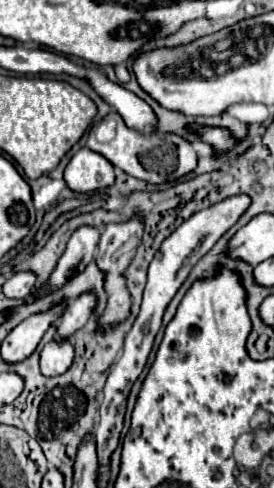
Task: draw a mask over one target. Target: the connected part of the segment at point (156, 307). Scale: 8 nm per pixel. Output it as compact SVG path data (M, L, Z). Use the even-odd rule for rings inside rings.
M232 195L228 199L222 199L220 203L214 203L198 213L194 213L190 219L186 219L170 237L164 239L162 247L158 249L156 257L150 263L148 269L148 283L144 289L144 299L142 299L142 307L140 313L132 325L132 329L126 335L124 341L124 351L120 355L120 361L114 363L108 381L104 385L102 391L102 401L100 401L100 423L94 431L94 441L96 441L96 455L98 455L98 465L100 469L108 469L110 467L110 457L116 451L118 443L120 443L120 431L124 427L124 415L126 415L126 403L128 403L128 395L130 389L134 385L134 381L140 377L148 355L152 351L154 345L154 337L162 325L162 315L168 307L168 303L172 301L172 297L176 295L176 291L180 289L180 285L186 281L188 273L192 271L192 267L198 263L198 259L202 255L206 255L214 243L244 215L244 211L250 207L252 199L250 195Z

